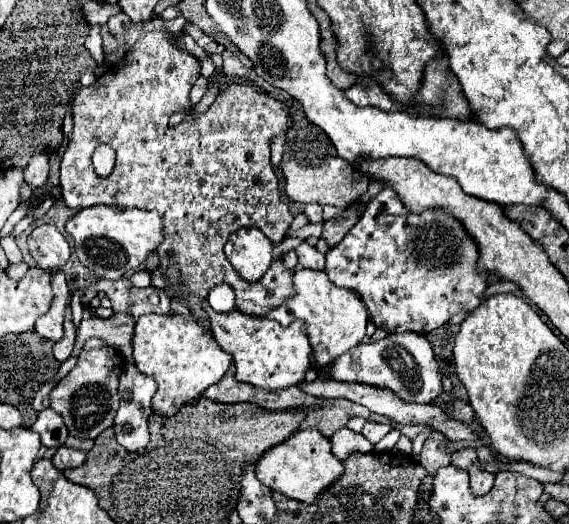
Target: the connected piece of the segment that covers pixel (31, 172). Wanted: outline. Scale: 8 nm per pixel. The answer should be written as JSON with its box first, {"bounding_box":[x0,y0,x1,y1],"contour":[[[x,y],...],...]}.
{"bounding_box":[24,152,48,188],"contour":[[[36,152],[30,156],[28,166],[24,168],[24,180],[32,188],[40,188],[48,176],[48,156],[44,152]]]}

